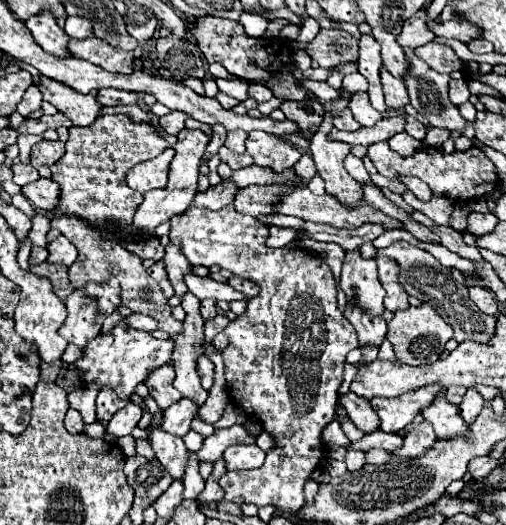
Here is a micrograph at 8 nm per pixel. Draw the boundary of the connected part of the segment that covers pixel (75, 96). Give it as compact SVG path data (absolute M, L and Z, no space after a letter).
M41 75L39 91L43 93L43 101L51 103L61 111L65 117L71 119L75 127L89 127L95 123L97 117L101 117L101 105L97 101L97 91L91 91L89 95L77 93L75 89L47 79Z

